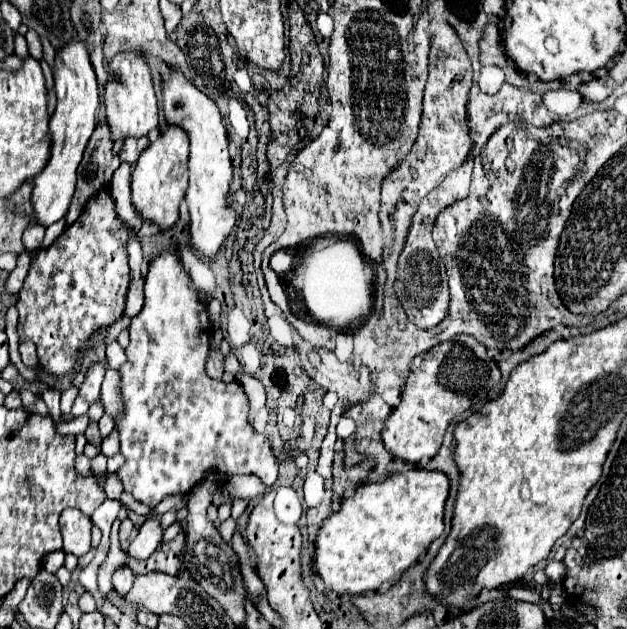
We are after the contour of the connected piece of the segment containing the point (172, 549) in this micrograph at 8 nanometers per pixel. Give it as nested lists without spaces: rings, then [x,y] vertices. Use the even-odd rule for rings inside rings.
[[[179,532],[171,542],[163,542],[147,560],[139,562],[139,570],[159,570],[169,576],[177,576],[181,568],[181,552],[185,546],[185,534]]]

